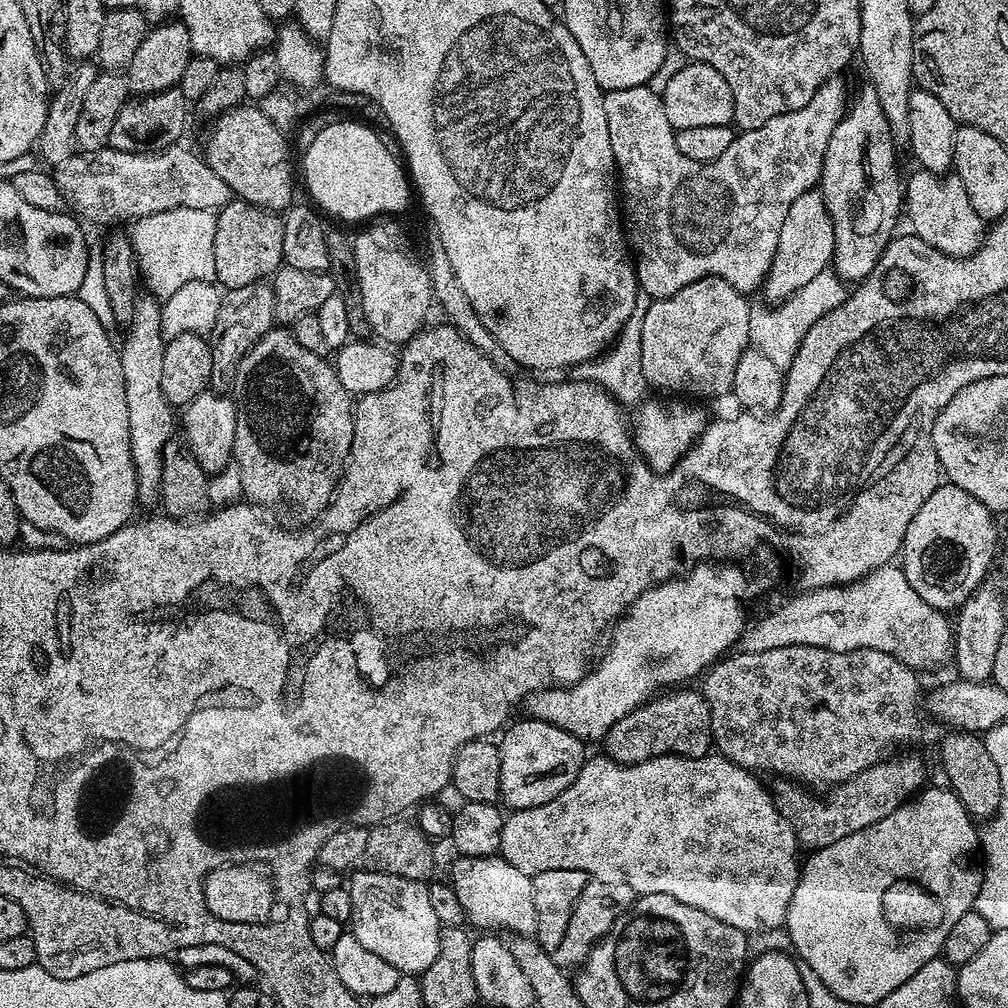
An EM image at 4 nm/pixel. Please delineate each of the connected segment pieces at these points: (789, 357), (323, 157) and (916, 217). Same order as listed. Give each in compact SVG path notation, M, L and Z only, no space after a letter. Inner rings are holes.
M825 270L818 274L818 278L806 282L806 286L802 286L802 290L795 292L788 300L781 300L775 306L764 306L768 308L761 312L753 311L748 335L751 347L766 354L780 369L787 370L794 362L800 343L806 338L810 328L827 312L844 303L845 295L845 281L835 271Z
M338 118L333 124L326 126L326 130L318 133L318 138L314 138L308 148L303 149L304 184L308 187L309 194L317 200L315 203L325 213L328 211L340 220L368 220L379 212L404 212L408 208L410 180L406 175L405 165L398 159L397 153L393 152L384 145L383 138L374 129L367 128L356 120Z
M916 170L912 177L907 177L906 187L902 192L902 208L906 220L912 223L911 231L922 242L942 250L947 256L972 256L984 246L986 222L974 210L962 178L954 174L941 174Z

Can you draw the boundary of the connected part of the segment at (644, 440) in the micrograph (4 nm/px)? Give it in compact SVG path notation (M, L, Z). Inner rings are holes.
M660 398L664 400L645 399L639 405L640 413L634 420L634 439L637 448L644 455L652 471L669 473L679 464L684 455L691 450L698 437L710 423L710 415L704 408L699 408L699 403L689 402L684 398Z

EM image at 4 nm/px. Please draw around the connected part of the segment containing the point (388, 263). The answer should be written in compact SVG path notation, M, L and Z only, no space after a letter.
M380 224L373 232L353 235L351 241L363 309L373 333L388 346L407 344L425 327L428 307L434 304L427 267L404 253L408 240L396 224Z

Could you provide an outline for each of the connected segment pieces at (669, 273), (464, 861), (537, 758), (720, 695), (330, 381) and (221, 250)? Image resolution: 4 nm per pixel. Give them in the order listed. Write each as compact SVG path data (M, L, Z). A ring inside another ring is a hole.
M840 74L831 76L818 90L818 94L814 94L814 98L810 98L810 102L806 102L806 106L802 106L802 110L778 114L778 118L770 118L770 122L766 122L766 126L758 126L758 130L740 132L734 138L734 142L730 142L730 146L724 151L722 158L709 164L699 164L680 153L676 133L670 126L670 118L666 118L664 102L660 94L652 92L648 86L604 93L606 122L610 126L610 147L614 149L618 184L622 189L622 212L626 217L626 236L630 241L631 251L634 253L636 283L643 295L645 292L648 298L661 300L670 294L678 294L678 290L682 290L682 286L690 286L690 282L698 282L698 278L707 276L722 278L726 282L730 282L730 286L734 286L734 290L745 294L752 294L755 288L757 291L763 285L772 265L774 250L778 246L778 234L782 230L782 222L786 222L786 214L790 210L790 206L803 192L813 191L820 183L820 171L826 154L826 146L830 142L830 134L834 134L834 126L838 126L838 122L847 112L850 103L850 91L848 92L847 86L844 85L844 78Z
M461 856L455 857L452 864L450 883L454 894L458 894L458 902L462 902L462 910L469 925L477 924L480 930L503 930L508 934L516 934L516 924L508 924L508 916L516 916L516 876L518 866L510 866L504 857L495 856ZM492 896L500 896L500 904L492 904Z
M531 718L523 719L517 724L515 722L509 723L499 737L501 740L498 740L500 765L502 766L500 800L503 803L508 803L507 807L512 810L542 806L542 802L550 802L550 798L558 798L558 794L562 794L562 790L566 790L566 786L570 786L574 782L574 778L578 778L586 759L585 741L574 738L574 734L570 734L550 722Z
M795 644L782 646L769 652L741 652L735 653L733 660L721 659L707 669L703 677L704 688L702 695L712 711L712 739L719 755L733 760L738 766L747 768L757 774L773 772L776 778L787 778L800 786L809 789L824 788L831 790L838 784L844 784L850 778L862 774L870 766L880 763L889 754L895 753L899 744L908 744L920 736L920 712L922 716L922 692L920 696L920 680L913 669L907 668L898 658L890 654L882 654L882 650L859 648L853 652L831 652L818 646Z
M274 326L248 351L246 358L242 358L236 371L236 381L233 382L230 392L236 402L236 429L234 430L232 454L241 474L243 499L257 509L263 510L269 517L277 516L277 518L272 518L289 530L300 530L319 520L332 502L338 477L348 459L348 451L352 449L352 439L354 438L354 397L346 390L346 386L342 386L342 382L338 382L335 367L325 357L314 354L314 350L306 350L306 346L301 346L298 338L294 338L294 334L287 327Z
M233 198L216 212L214 230L215 283L227 290L267 281L284 264L282 230L284 221L275 212L268 212L239 198Z

